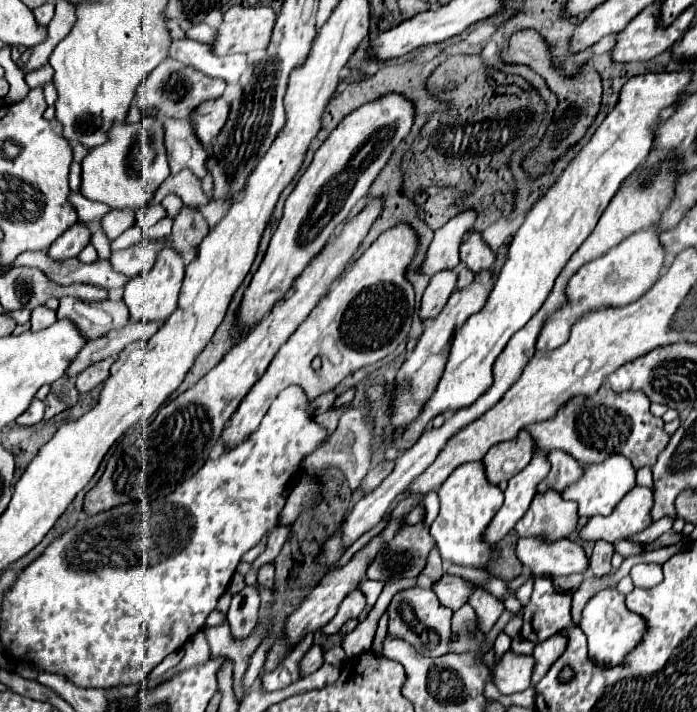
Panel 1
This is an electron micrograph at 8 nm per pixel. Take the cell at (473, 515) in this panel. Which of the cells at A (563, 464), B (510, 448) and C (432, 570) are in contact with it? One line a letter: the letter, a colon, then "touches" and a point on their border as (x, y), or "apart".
A: apart
B: touches (486, 475)
C: touches (440, 555)

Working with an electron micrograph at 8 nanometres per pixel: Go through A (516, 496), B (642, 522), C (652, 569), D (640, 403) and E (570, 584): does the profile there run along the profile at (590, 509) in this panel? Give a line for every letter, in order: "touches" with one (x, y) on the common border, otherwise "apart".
A: apart
B: touches (616, 504)
C: apart
D: touches (618, 455)
E: apart

